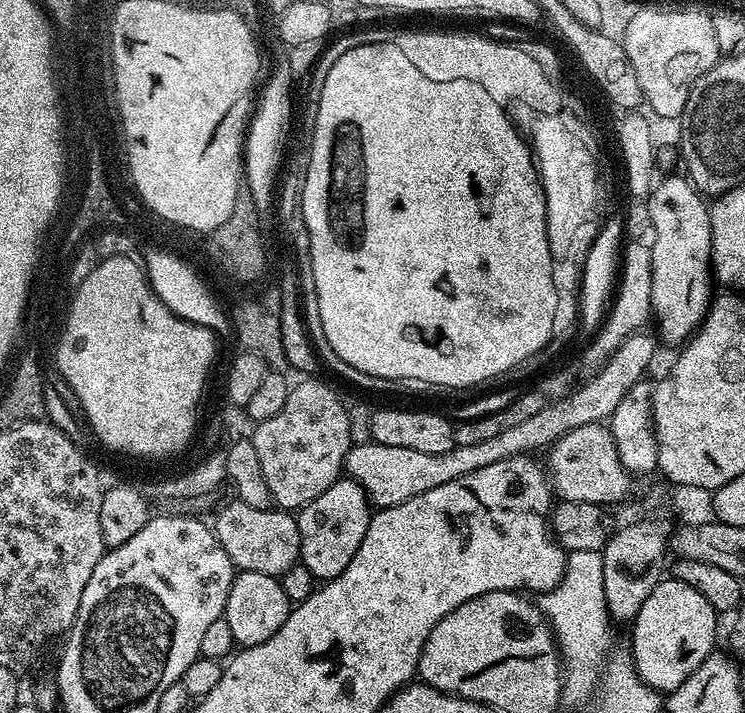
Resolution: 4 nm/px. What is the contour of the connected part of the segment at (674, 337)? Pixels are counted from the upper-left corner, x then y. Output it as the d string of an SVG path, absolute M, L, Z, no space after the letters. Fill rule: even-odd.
M680 176L659 181L646 197L652 247L651 311L659 339L675 346L692 339L714 299L709 205L692 181Z

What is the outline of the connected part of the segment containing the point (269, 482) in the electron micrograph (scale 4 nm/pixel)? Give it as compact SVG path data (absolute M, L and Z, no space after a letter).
M304 378L301 384L293 383L288 389L288 397L286 398L286 406L282 406L282 410L278 414L274 414L274 418L266 418L259 421L255 425L256 428L250 433L250 439L254 446L255 452L258 454L258 463L262 465L262 478L266 478L266 486L270 486L270 494L275 507L281 510L299 510L304 508L310 502L314 502L314 498L318 498L318 494L322 494L322 490L330 490L330 486L334 481L341 479L344 472L344 459L348 456L348 450L352 447L352 435L350 434L350 422L348 421L348 410L345 401L340 401L340 396L328 384L323 384L320 380L312 380L316 378Z

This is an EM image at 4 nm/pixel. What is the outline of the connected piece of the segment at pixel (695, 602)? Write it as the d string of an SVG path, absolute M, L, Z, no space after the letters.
M675 578L661 579L650 591L646 602L631 621L632 648L630 655L636 672L650 687L667 694L682 686L698 666L717 647L716 619L718 613L694 586Z

